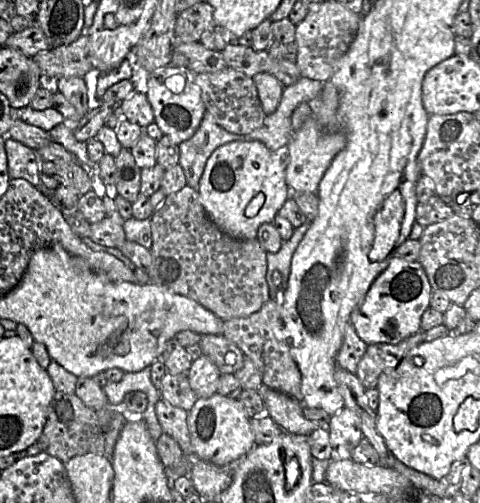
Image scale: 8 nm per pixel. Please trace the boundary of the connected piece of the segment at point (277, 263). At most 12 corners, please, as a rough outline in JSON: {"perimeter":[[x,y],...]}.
{"perimeter":[[309,221],[294,228],[276,253],[266,254],[267,283],[275,270],[282,282],[274,300],[281,307],[287,287],[291,259],[310,226]]}

